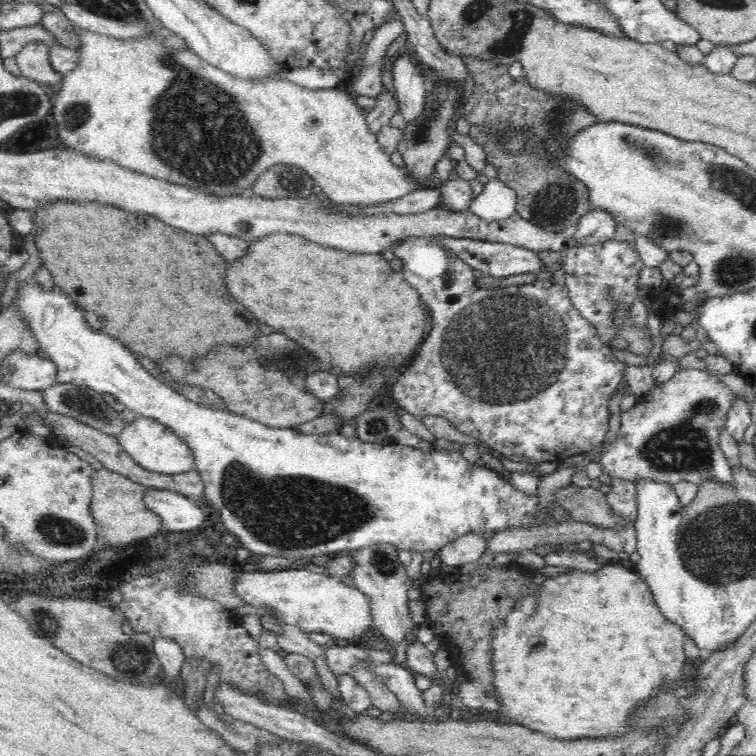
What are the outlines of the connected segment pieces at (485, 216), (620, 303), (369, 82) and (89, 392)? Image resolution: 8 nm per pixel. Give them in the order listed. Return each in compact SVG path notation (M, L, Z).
M499 179L490 180L470 205L468 210L487 222L508 219L517 213L517 192Z
M611 238L606 242L578 245L564 251L562 260L569 298L581 315L588 322L593 323L598 338L608 348L616 350L616 346L612 346L612 340L616 340L623 333L620 332L620 327L614 324L614 320L616 320L614 310L619 310L619 312L630 310L634 306L634 302L640 300L644 304L648 302L648 312L652 316L656 316L659 320L667 320L669 314L667 302L670 297L666 296L666 292L654 287L643 294L643 289L640 287L640 272L645 266L636 250L636 243Z
M393 6L391 15L374 31L363 54L364 59L357 65L358 77L351 88L353 100L355 96L358 98L377 97L388 88L387 85L382 84L382 73L390 66L386 54L392 42L403 34L406 34L406 30L402 14L398 12L396 6Z
M54 384L43 390L43 404L52 412L74 417L115 437L127 425L120 412L107 405L101 393L87 386Z

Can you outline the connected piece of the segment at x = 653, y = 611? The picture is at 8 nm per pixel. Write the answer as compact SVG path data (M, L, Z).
M617 562L604 565L596 571L571 570L558 576L547 578L542 584L542 590L538 594L532 594L530 598L522 599L518 606L508 614L507 624L498 630L493 638L493 670L494 682L497 685L499 694L496 701L500 703L501 714L496 714L498 720L518 723L530 727L533 731L544 733L551 738L580 740L582 738L623 738L626 734L633 733L637 729L637 722L634 718L640 708L646 704L654 704L654 698L660 696L660 692L666 690L679 691L683 681L687 679L684 675L684 654L683 631L672 622L667 622L659 606L655 603L652 591L648 583L639 573L626 569Z

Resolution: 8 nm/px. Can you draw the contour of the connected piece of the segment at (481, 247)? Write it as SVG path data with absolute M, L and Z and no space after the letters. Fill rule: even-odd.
M432 237L432 239L436 239L440 243L444 243L446 247L450 247L452 252L466 261L474 270L481 270L484 274L489 274L496 278L504 278L506 276L512 276L512 274L535 273L547 269L546 264L542 262L537 252L508 243L482 242L468 240L466 238Z

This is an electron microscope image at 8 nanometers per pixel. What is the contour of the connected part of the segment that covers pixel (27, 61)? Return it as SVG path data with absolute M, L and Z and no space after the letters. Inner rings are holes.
M42 42L26 44L15 56L23 77L48 86L61 86L64 75L50 63L50 47Z

